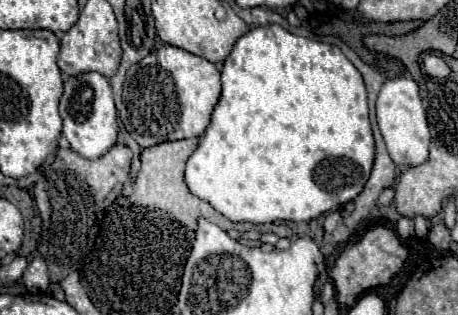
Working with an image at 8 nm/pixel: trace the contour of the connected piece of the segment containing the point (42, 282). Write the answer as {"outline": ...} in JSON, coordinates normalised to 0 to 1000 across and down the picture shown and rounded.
{"outline":[[[68,819],[59,832],[59,851],[50,863],[50,902],[63,927],[98,927],[107,908],[107,876],[103,876],[103,838],[94,819]]]}

